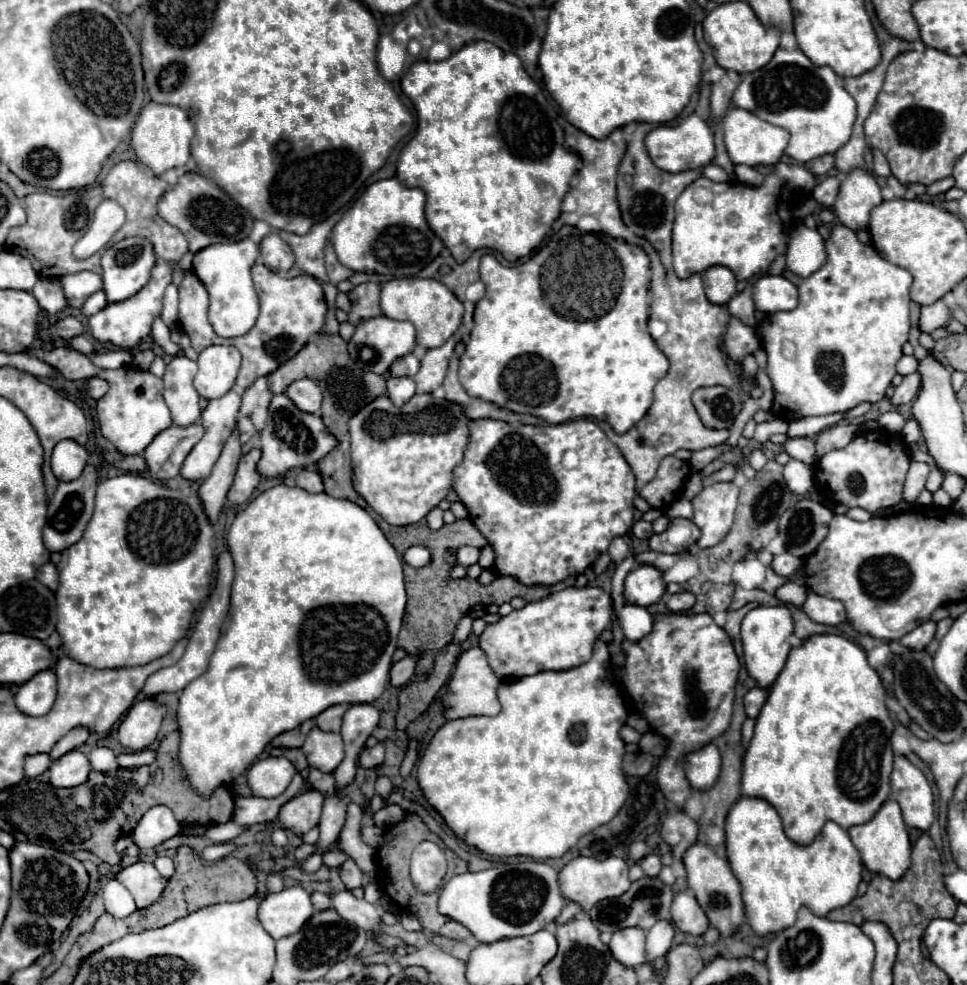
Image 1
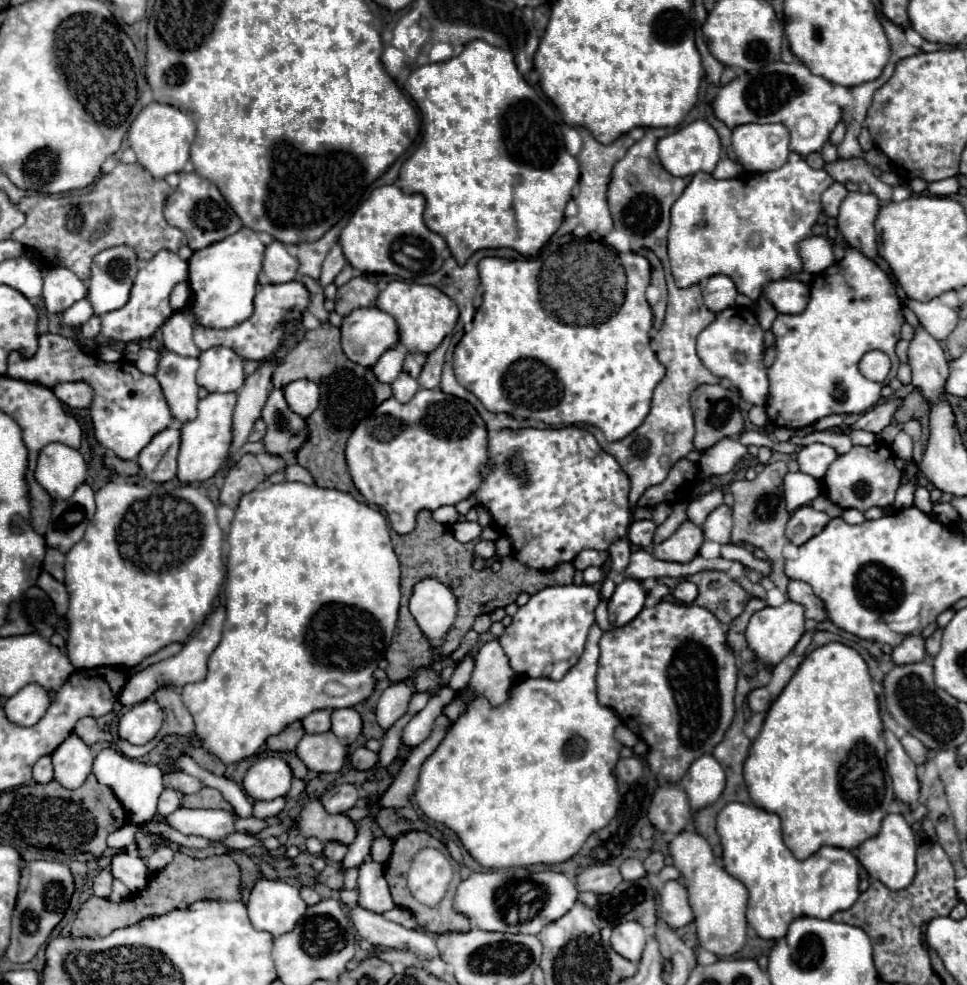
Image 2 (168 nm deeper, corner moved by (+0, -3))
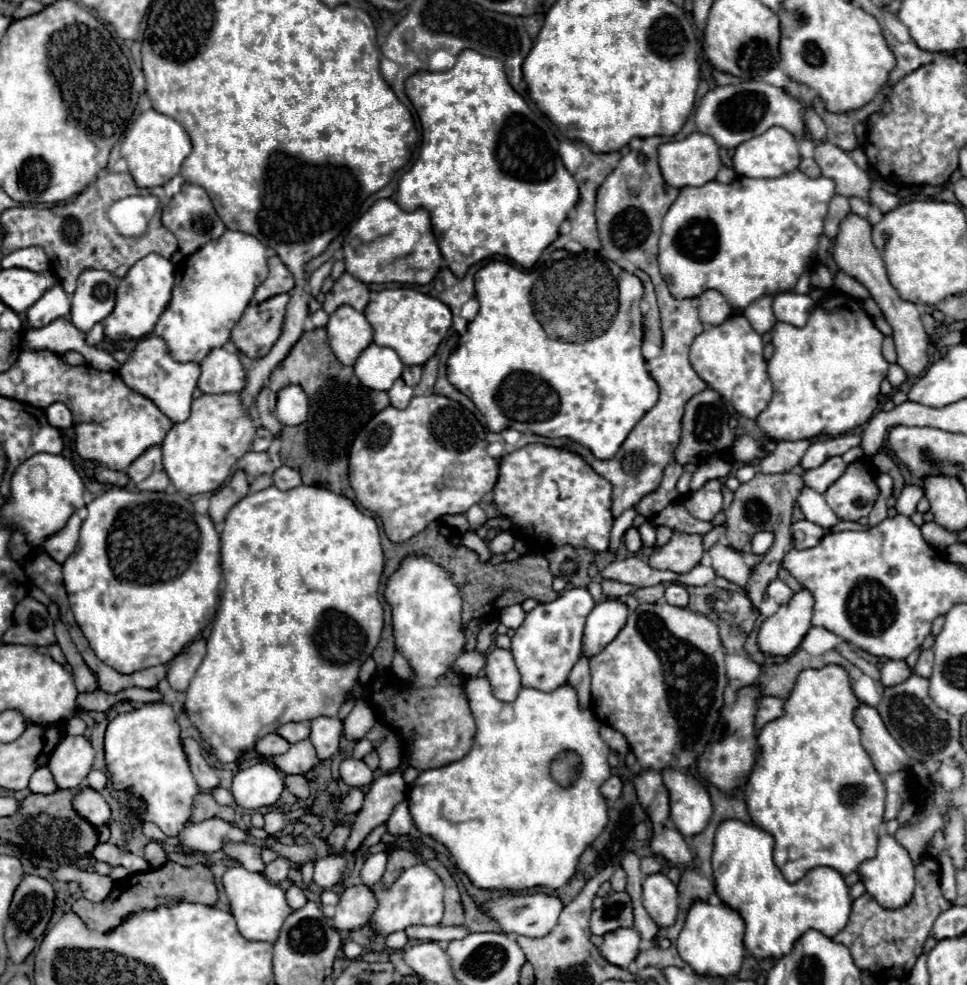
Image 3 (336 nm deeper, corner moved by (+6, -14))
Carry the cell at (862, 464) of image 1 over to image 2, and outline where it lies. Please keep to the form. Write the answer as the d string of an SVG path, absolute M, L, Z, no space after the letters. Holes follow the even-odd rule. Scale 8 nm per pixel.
M874 442L872 446L854 446L848 454L838 456L822 480L826 486L826 496L840 508L856 508L866 512L872 506L888 508L894 504L894 494L900 486L900 470L894 466L894 454L884 442Z

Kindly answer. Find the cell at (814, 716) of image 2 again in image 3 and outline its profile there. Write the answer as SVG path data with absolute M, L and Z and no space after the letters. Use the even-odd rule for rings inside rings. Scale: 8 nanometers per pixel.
M828 665L808 669L798 675L792 695L784 701L784 715L766 723L756 737L758 757L748 775L744 799L754 825L774 835L774 863L790 883L820 865L848 875L856 871L862 861L876 855L876 843L884 823L886 787L860 743L860 727L854 721L858 707L860 701L852 691L844 667Z

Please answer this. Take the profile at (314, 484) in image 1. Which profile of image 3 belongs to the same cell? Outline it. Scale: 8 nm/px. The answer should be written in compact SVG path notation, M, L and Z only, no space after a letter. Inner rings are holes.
M282 465L280 469L274 471L272 481L274 481L274 487L278 487L278 489L282 489L282 491L288 491L288 489L294 489L294 487L302 485L300 473L298 473L296 469L286 467L286 465Z

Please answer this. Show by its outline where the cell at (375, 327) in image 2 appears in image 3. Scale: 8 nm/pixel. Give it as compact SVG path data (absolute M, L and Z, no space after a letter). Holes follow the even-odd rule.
M348 305L338 307L330 315L330 323L326 331L328 331L328 343L332 353L344 365L356 363L356 355L360 355L360 351L364 351L364 347L372 343L372 335L374 335L372 325L366 321L364 313L358 313Z

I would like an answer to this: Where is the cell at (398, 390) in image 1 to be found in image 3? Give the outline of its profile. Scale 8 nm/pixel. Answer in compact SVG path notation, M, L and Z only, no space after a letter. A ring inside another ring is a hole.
M398 379L392 389L388 391L388 397L390 397L390 405L396 407L396 409L406 409L410 399L414 397L414 389L408 387L402 379Z

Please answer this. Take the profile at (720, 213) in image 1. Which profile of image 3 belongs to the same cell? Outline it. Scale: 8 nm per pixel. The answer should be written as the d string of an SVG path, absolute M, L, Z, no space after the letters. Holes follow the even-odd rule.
M792 171L776 179L738 177L730 185L710 181L702 187L680 189L678 199L668 209L662 235L658 263L662 279L672 297L698 297L706 289L720 291L736 309L746 309L762 295L776 295L796 285L806 267L816 255L818 237L822 235L822 219L828 211L828 201L834 197L834 181L826 177L806 177L802 171Z

